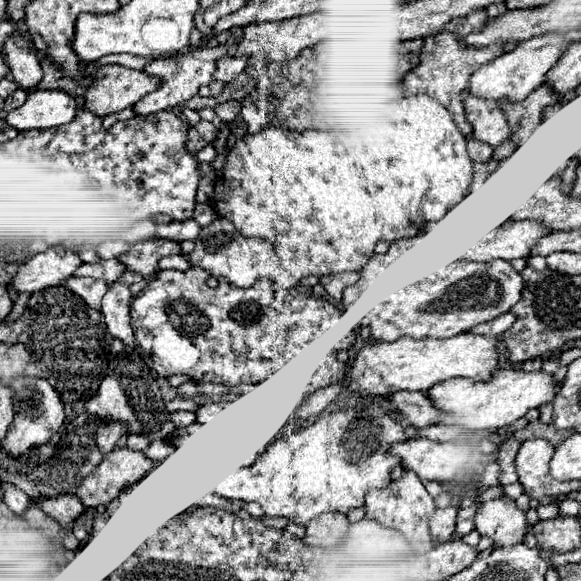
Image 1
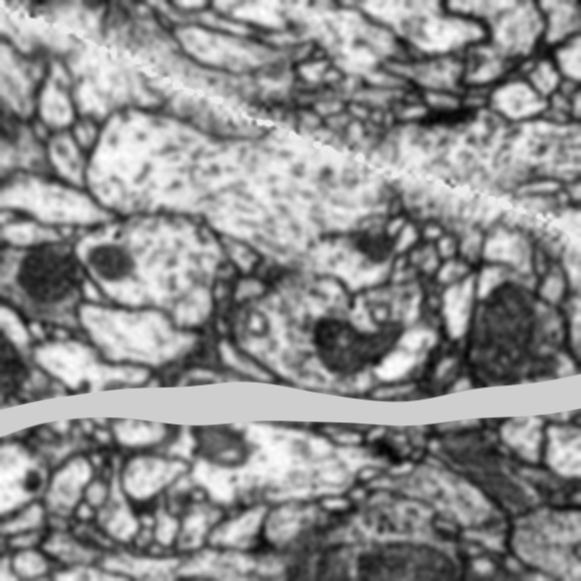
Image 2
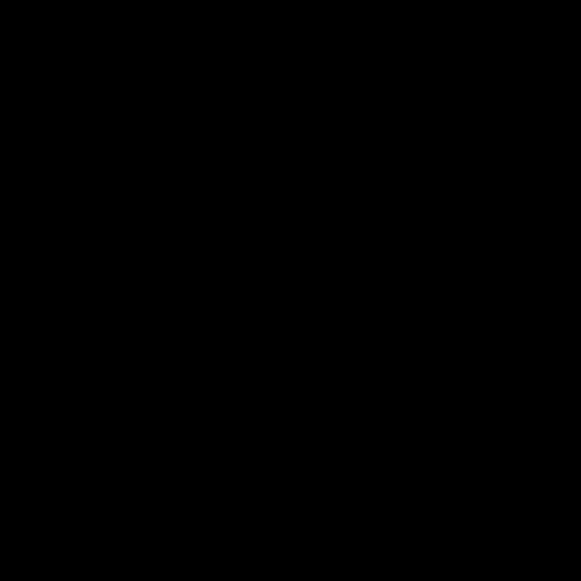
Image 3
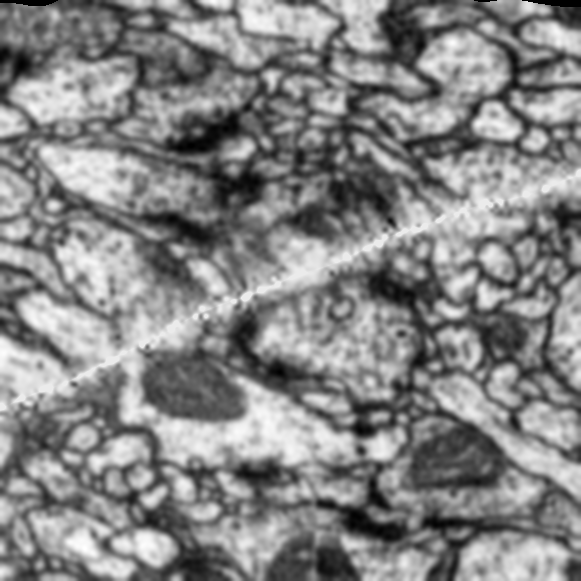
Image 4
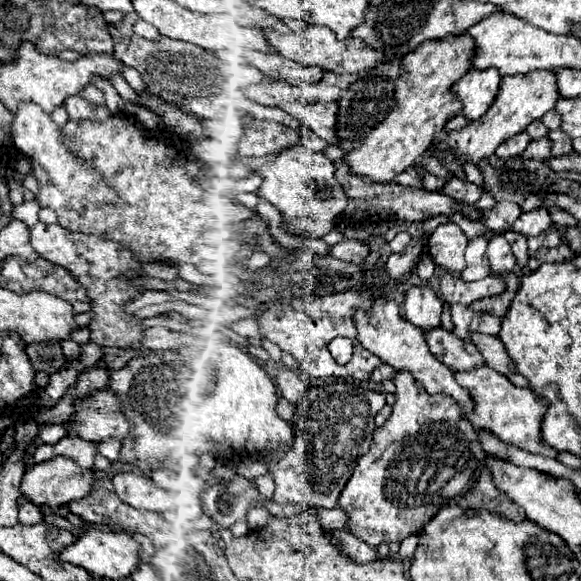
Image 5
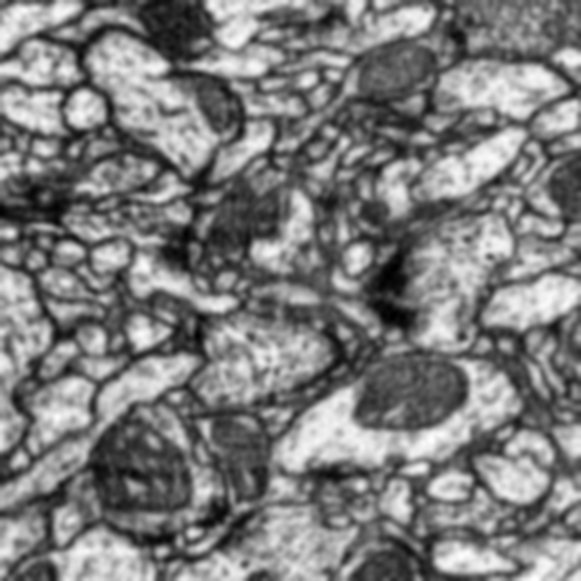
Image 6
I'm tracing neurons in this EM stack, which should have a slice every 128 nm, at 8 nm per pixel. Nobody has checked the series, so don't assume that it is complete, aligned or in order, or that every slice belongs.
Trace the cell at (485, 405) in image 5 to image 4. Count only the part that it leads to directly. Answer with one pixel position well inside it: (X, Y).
(560, 427)

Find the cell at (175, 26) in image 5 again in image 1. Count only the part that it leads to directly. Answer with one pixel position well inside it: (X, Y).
(281, 41)

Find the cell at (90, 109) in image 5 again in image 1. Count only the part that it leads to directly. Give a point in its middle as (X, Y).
(477, 151)

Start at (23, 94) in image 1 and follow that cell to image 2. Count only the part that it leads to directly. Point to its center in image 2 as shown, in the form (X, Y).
(558, 100)

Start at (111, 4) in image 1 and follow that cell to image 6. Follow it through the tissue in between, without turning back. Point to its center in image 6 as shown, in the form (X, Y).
(181, 117)

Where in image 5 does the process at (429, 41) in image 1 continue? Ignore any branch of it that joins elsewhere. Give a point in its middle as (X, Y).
(31, 76)

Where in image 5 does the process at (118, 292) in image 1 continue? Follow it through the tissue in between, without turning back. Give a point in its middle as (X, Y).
(477, 267)

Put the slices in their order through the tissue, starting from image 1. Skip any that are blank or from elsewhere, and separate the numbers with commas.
1, 2, 4, 6, 5

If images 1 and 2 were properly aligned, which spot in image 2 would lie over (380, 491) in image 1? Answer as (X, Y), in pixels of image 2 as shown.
(216, 494)

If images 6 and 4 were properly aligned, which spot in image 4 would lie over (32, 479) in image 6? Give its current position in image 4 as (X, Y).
(569, 470)

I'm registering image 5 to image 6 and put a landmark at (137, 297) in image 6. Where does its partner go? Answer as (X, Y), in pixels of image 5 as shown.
(440, 289)

